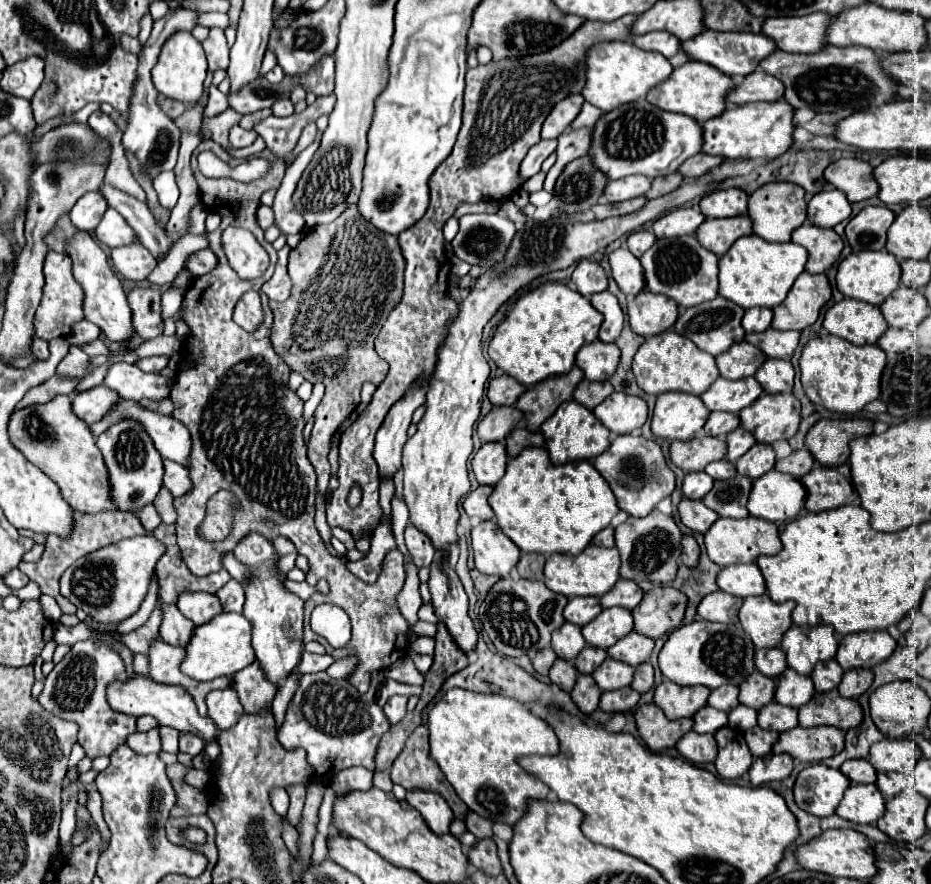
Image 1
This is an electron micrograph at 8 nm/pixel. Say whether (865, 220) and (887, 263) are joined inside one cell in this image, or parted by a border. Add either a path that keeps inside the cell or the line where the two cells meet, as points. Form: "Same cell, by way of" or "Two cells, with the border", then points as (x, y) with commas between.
Two cells, with the border (853, 253), (861, 252), (862, 250), (883, 251), (886, 249)

